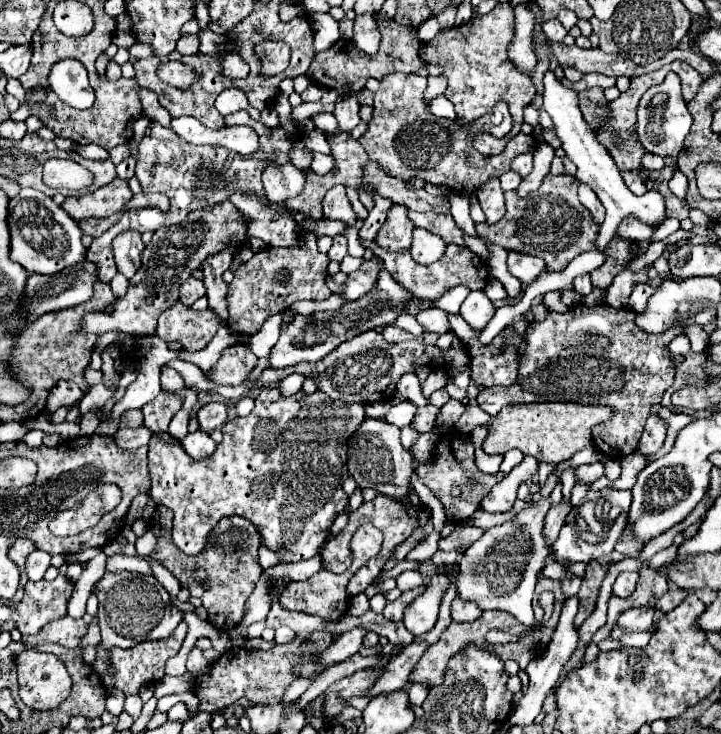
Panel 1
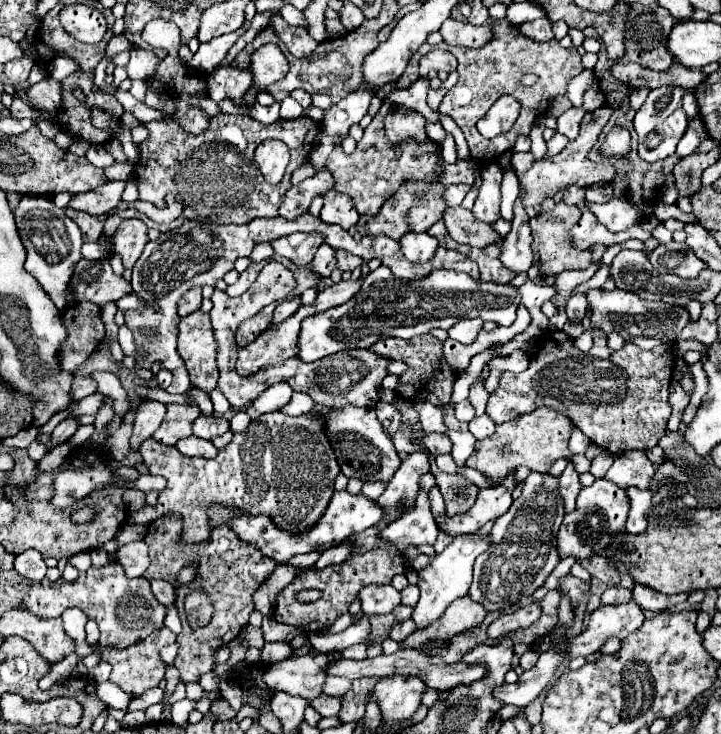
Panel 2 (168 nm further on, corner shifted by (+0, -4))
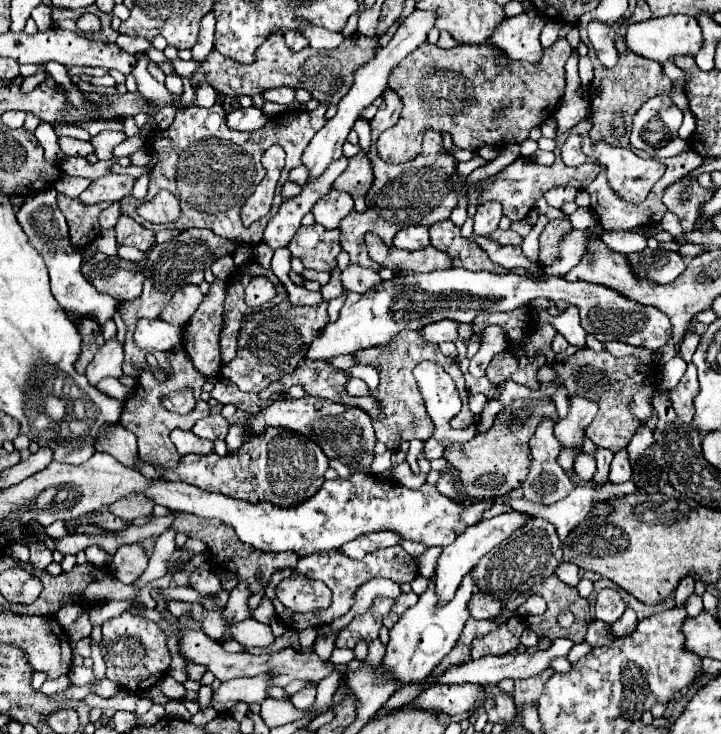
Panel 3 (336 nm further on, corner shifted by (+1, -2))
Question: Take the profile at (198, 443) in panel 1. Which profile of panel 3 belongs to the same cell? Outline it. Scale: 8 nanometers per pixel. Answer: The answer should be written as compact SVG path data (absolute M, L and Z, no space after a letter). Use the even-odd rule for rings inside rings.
M173 430L171 440L173 440L173 444L181 456L185 456L185 454L211 454L213 452L213 442L201 440L193 432Z

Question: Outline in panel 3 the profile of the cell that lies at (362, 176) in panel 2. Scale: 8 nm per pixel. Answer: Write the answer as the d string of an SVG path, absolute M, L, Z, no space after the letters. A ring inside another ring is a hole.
M365 150L349 158L347 170L333 182L335 190L349 192L355 200L355 210L365 212L365 196L373 184L373 166Z

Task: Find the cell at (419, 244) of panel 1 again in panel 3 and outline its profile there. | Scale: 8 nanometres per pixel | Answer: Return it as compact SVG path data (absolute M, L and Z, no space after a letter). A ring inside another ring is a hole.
M409 226L397 232L397 236L393 238L393 244L397 248L403 250L421 250L425 246L429 246L429 228L425 226Z

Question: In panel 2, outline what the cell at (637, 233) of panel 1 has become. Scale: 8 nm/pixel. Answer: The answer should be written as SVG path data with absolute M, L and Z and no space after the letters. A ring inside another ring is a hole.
M618 174L612 180L616 194L610 202L606 202L606 204L584 202L584 206L588 206L590 212L594 212L594 216L612 232L620 232L620 230L626 230L626 228L642 222L640 210L626 200L626 184L628 184L628 176Z

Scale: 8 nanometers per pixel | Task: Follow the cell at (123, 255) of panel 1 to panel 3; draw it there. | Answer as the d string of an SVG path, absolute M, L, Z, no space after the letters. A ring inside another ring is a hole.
M119 216L119 222L115 226L115 236L117 236L117 244L135 246L141 252L147 252L155 242L153 240L155 234L129 216Z

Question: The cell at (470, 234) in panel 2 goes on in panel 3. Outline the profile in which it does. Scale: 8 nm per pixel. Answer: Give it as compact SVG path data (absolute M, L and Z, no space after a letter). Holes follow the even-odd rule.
M495 230L489 234L491 240L497 240L497 244L513 244L513 246L521 246L521 236L513 230Z

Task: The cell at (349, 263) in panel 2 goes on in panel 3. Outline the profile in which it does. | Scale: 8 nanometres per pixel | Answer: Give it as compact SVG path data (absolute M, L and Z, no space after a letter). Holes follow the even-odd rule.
M349 262L349 266L341 272L341 280L343 280L343 286L351 292L367 292L373 284L381 282L375 270L363 268L353 262Z

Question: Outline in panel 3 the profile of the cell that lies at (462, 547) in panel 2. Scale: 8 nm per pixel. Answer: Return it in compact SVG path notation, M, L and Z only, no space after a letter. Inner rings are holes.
M509 512L509 514L501 514L501 516L495 516L491 520L481 520L473 526L469 526L465 532L461 532L461 536L457 536L457 540L453 540L453 544L445 546L441 556L437 558L437 568L435 568L435 574L433 574L433 580L435 580L435 592L437 592L437 604L447 604L453 596L455 596L455 590L459 588L461 580L465 574L469 574L469 570L491 550L495 548L497 544L501 544L505 538L509 538L517 528L521 528L525 522L527 522L527 514L521 514L521 512Z

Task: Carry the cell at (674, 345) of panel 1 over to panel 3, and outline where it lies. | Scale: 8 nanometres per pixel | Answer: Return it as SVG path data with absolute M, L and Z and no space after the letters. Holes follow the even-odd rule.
M689 332L689 334L685 336L683 344L681 344L681 358L683 358L685 362L691 362L691 356L693 356L693 352L695 352L697 344L699 344L699 336L697 336L695 332Z

